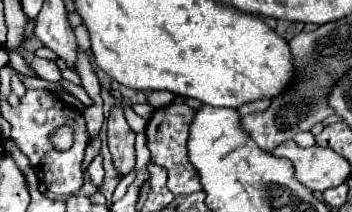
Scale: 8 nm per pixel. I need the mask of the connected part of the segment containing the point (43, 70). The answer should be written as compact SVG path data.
M20 47L20 53L22 53L22 57L26 59L26 63L38 73L40 79L46 79L46 81L60 81L60 79L62 79L62 71L58 69L58 65L56 65L54 61L40 59L40 57L36 57L34 53L26 51L24 47Z

